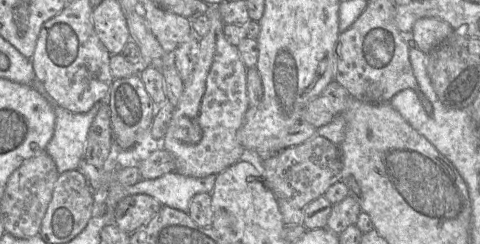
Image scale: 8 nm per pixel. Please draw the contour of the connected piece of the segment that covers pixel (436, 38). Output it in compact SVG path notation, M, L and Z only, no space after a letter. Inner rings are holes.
M424 17L415 22L411 32L416 47L427 54L452 34L454 29L440 18Z

